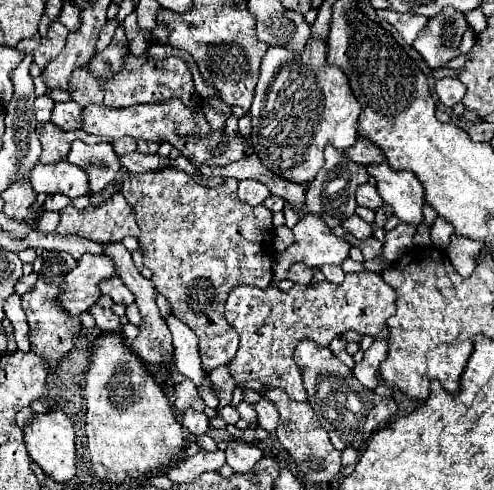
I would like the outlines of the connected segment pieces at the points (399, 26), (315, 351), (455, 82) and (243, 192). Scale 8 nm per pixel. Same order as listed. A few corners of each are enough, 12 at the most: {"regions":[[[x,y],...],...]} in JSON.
{"regions":[[[378,10],[402,34],[406,44],[428,24],[426,16]],[[302,340],[308,404],[336,450],[362,446],[398,410],[330,348]],[[458,78],[436,80],[440,102],[456,106],[466,94]],[[242,180],[238,198],[250,206],[262,204],[270,190],[262,182]]]}

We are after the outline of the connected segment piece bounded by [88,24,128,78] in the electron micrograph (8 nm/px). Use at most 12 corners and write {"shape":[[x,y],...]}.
{"shape":[[118,24],[110,46],[88,62],[96,78],[122,70],[128,40]]}

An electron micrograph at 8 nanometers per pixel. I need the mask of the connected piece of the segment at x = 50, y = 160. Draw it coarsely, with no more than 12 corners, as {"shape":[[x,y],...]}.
{"shape":[[38,124],[42,164],[66,160],[74,140],[96,144],[106,138],[82,130],[64,132]]}

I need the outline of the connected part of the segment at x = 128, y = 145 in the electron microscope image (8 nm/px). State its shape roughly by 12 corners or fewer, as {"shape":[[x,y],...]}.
{"shape":[[118,138],[112,146],[118,156],[136,150],[134,138]]}

